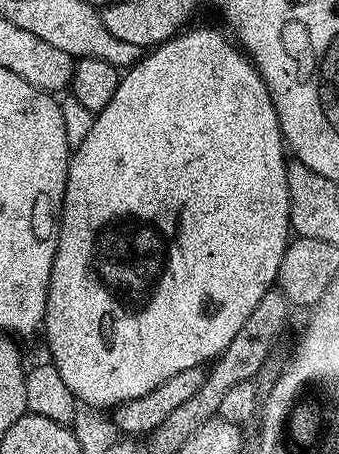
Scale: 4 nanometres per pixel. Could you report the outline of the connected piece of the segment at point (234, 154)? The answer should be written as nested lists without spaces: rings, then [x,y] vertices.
[[[200,25],[197,29],[192,28],[185,28],[177,33],[175,37],[155,46],[151,51],[145,52],[140,60],[121,76],[118,91],[114,91],[114,99],[110,99],[110,103],[101,113],[95,114],[94,125],[87,132],[82,145],[71,154],[68,162],[64,207],[60,211],[60,234],[56,240],[54,267],[50,271],[50,287],[46,299],[42,334],[44,333],[45,339],[48,340],[48,353],[52,356],[53,363],[56,364],[55,376],[60,378],[61,386],[77,402],[83,403],[85,406],[112,405],[111,407],[119,407],[125,401],[138,399],[142,395],[146,395],[146,391],[154,391],[154,387],[166,383],[166,379],[170,379],[170,375],[178,375],[178,371],[203,366],[205,363],[219,357],[224,348],[230,343],[230,339],[234,339],[234,335],[238,335],[238,331],[242,331],[242,323],[246,323],[246,319],[250,319],[250,311],[254,311],[254,307],[258,307],[258,299],[262,299],[262,295],[266,295],[269,289],[277,284],[279,264],[282,263],[284,252],[287,251],[290,242],[290,187],[288,186],[290,161],[286,156],[284,136],[280,130],[280,120],[274,111],[274,103],[270,99],[270,91],[266,87],[262,75],[257,71],[254,62],[250,60],[247,53],[240,48],[239,44],[227,32],[224,34],[222,30],[211,29],[208,25]]]

